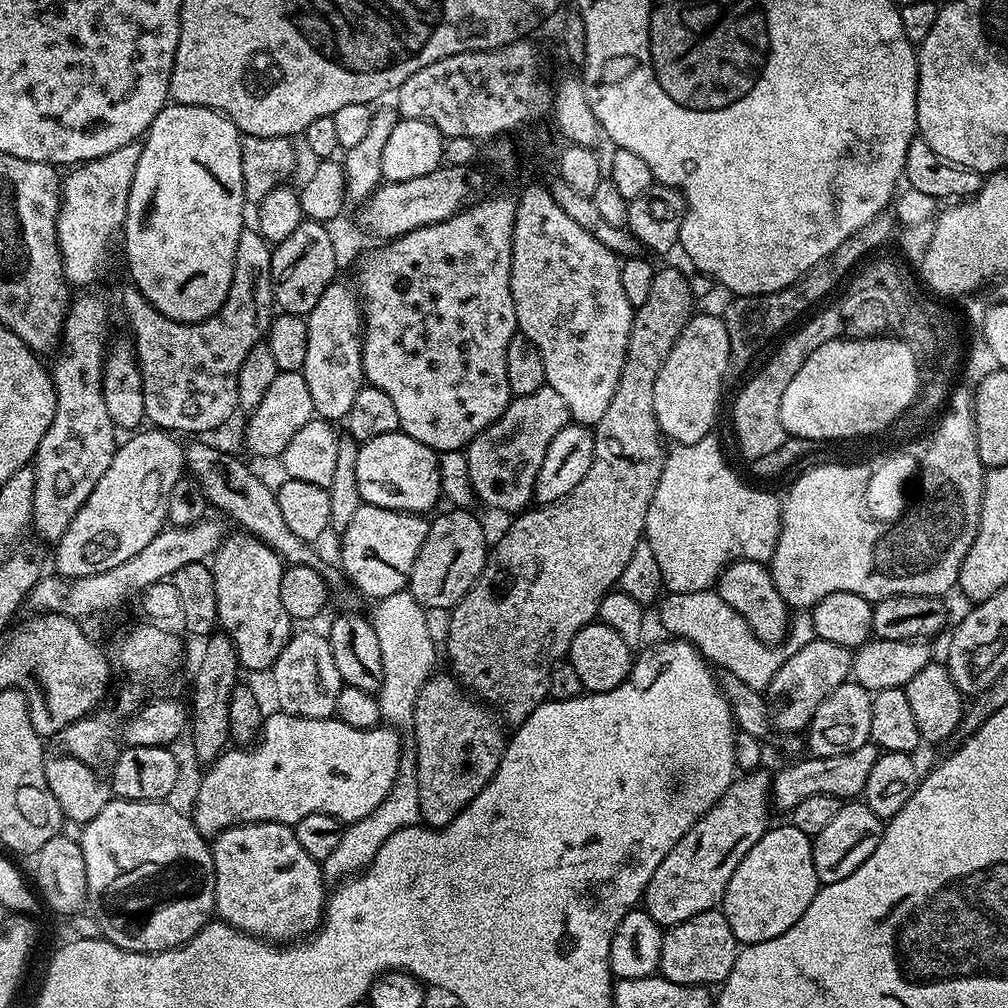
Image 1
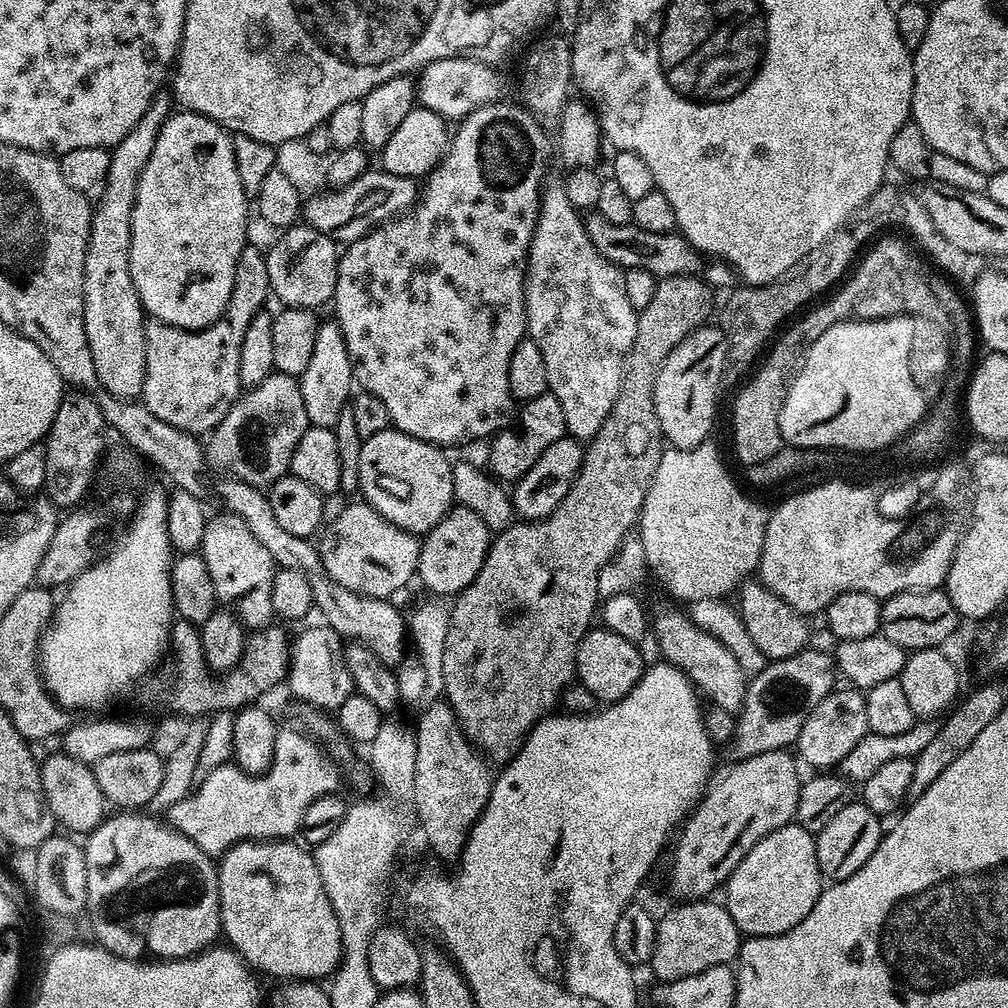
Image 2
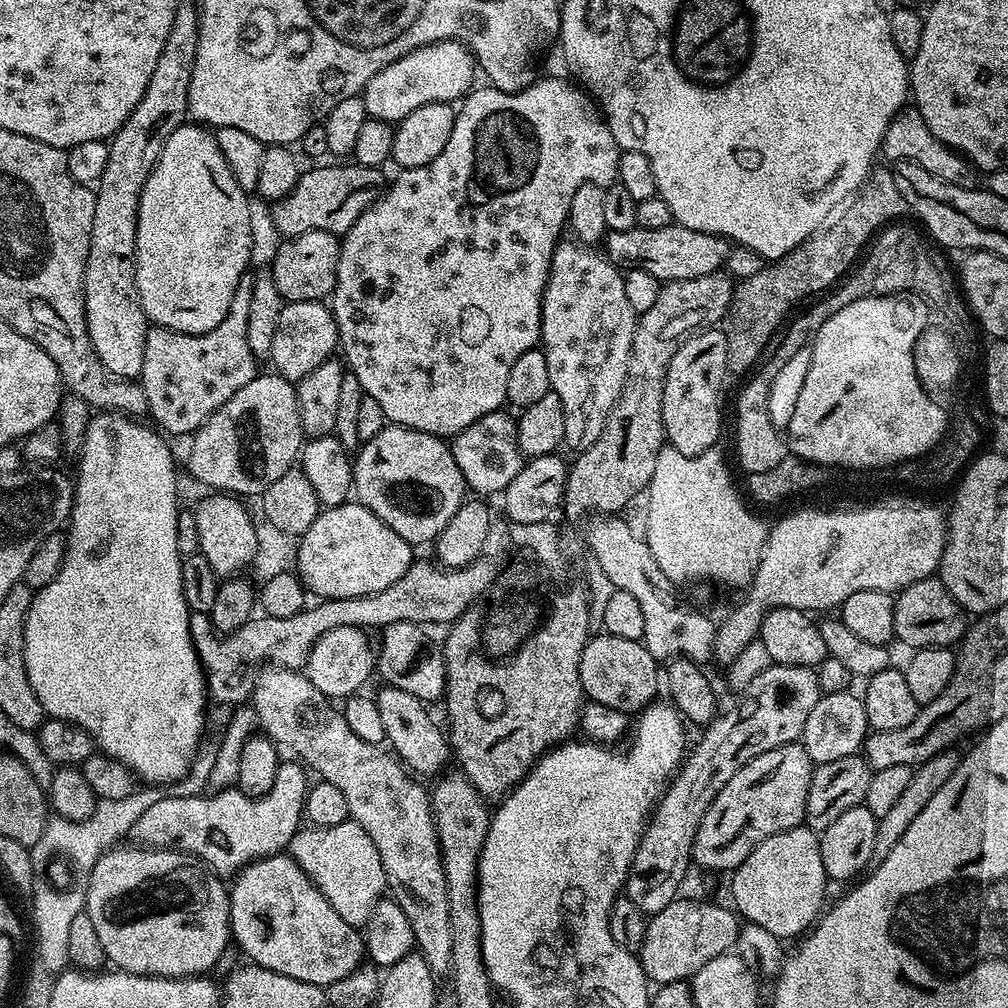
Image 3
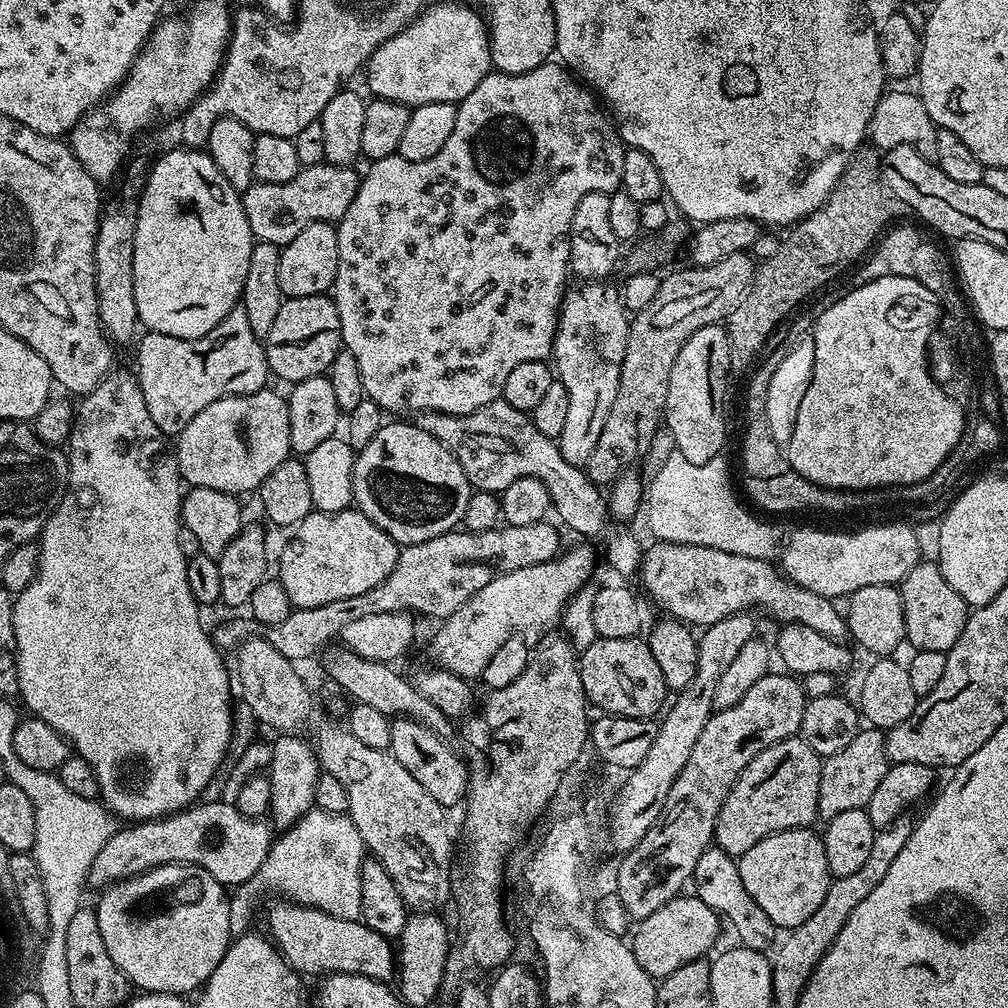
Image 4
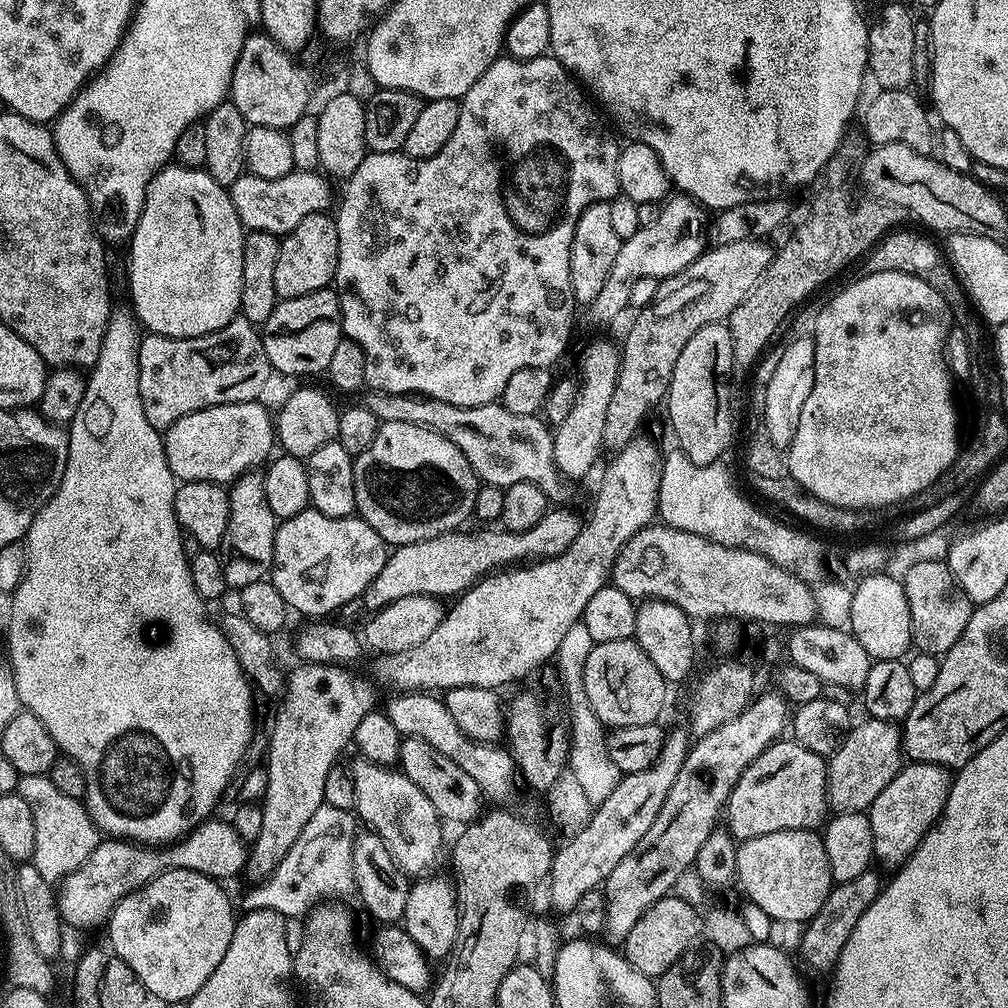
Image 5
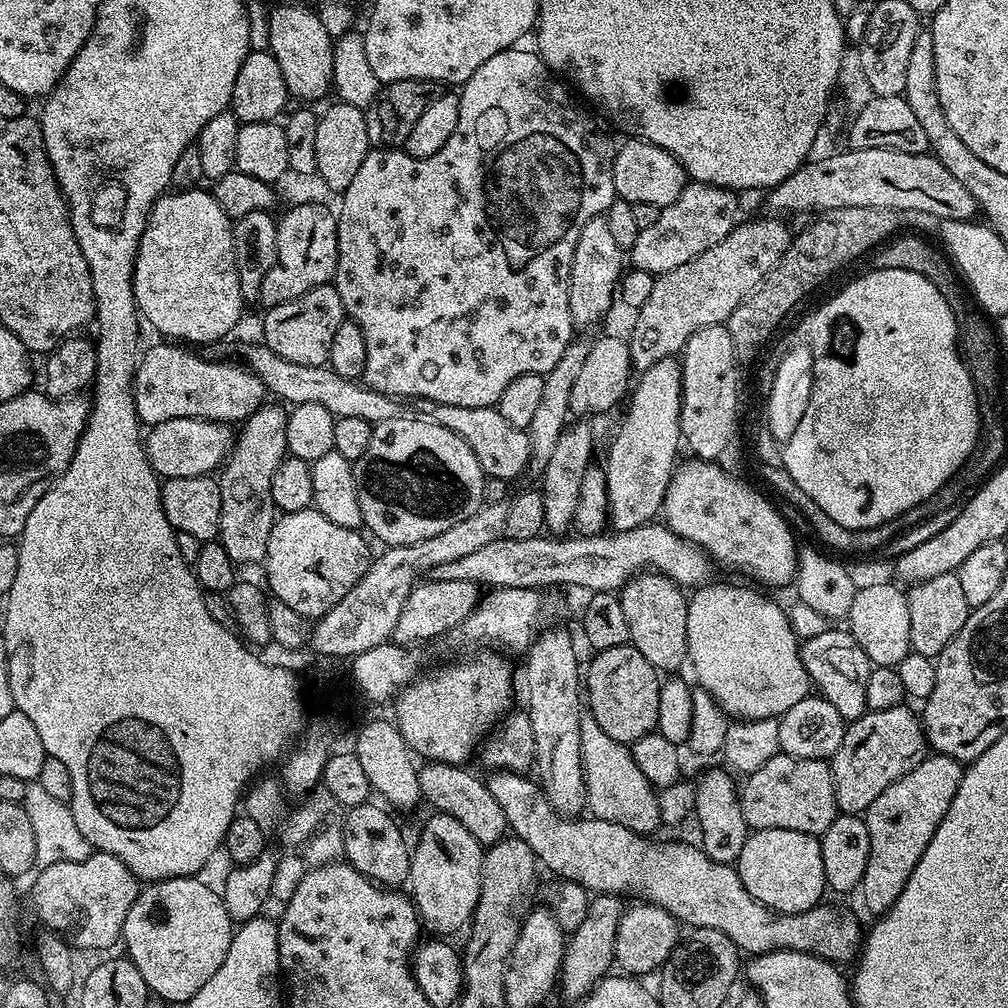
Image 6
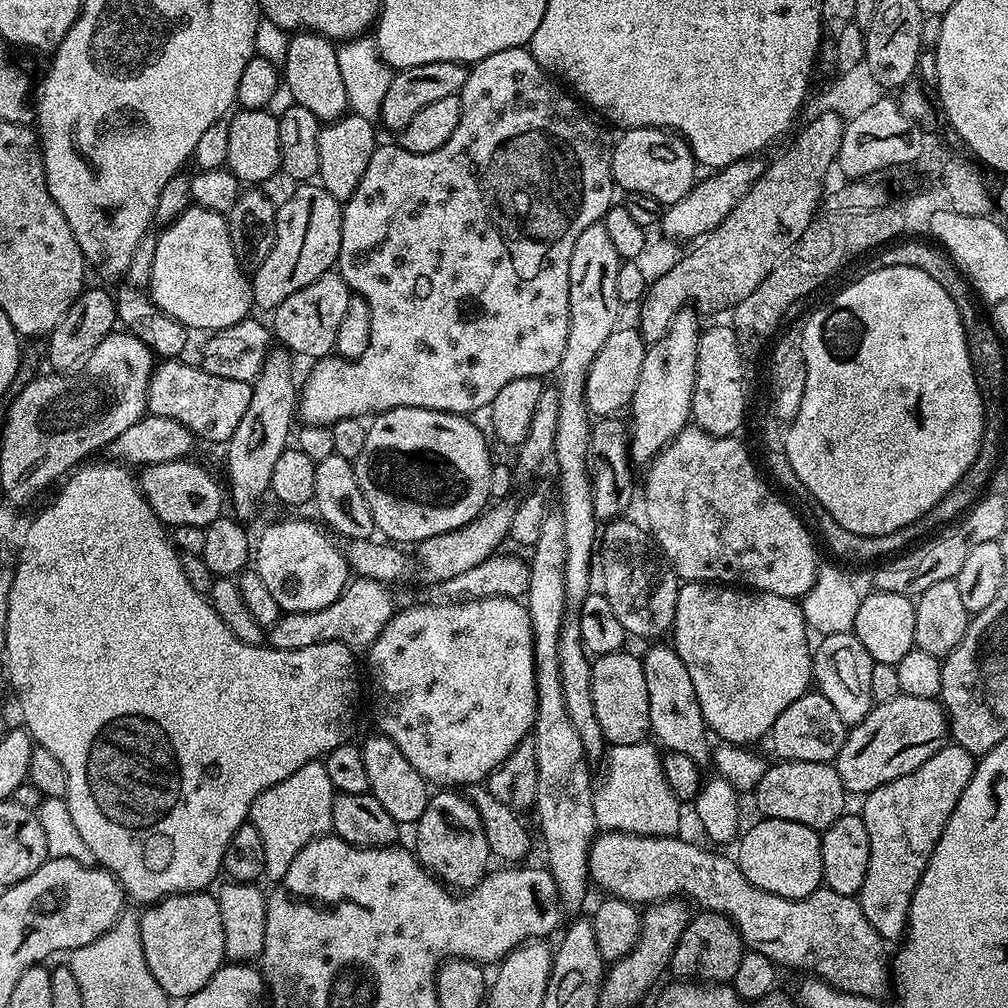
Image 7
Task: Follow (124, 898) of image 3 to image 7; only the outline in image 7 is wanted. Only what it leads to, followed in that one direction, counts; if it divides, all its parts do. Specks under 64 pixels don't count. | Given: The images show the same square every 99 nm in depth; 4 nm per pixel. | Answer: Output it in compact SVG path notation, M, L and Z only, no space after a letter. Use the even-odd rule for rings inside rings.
M211 891L202 892L179 892L176 896L168 896L165 900L157 900L155 904L147 905L143 909L144 913L139 913L140 937L142 938L142 954L146 954L146 966L150 966L150 974L154 974L154 978L158 978L158 986L162 986L162 990L166 990L166 994L170 998L187 998L193 996L198 990L202 990L202 986L206 986L206 982L210 982L210 978L214 978L216 971L225 963L224 939L222 938L222 914L218 914L218 902L215 895Z

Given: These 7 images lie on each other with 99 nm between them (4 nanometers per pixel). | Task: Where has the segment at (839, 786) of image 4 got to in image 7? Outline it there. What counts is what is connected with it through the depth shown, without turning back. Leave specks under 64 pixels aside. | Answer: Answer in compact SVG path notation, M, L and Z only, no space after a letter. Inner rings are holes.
M902 694L894 702L873 706L862 722L851 725L834 767L849 793L867 794L894 778L902 778L902 774L910 774L910 770L918 770L926 758L934 758L949 740L948 714L939 699Z

